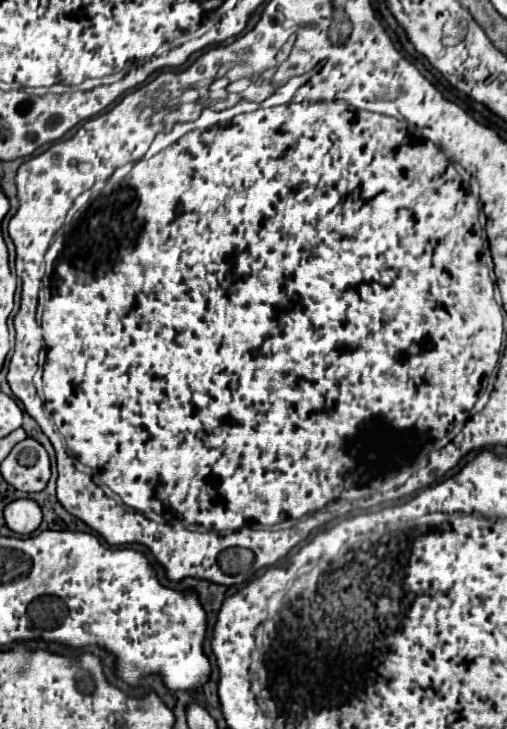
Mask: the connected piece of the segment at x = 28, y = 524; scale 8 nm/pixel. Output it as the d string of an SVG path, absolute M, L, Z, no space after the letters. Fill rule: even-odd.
M22 498L22 500L10 502L4 508L4 518L6 518L6 524L12 532L26 536L26 534L32 534L40 526L42 512L36 502Z

